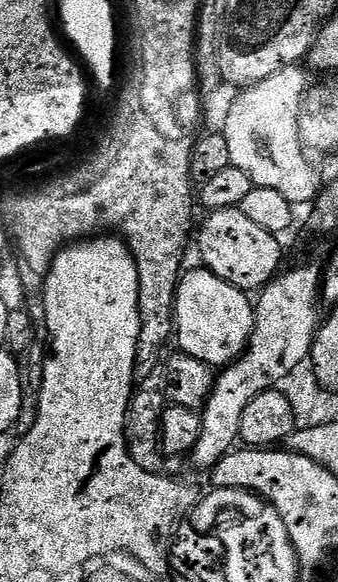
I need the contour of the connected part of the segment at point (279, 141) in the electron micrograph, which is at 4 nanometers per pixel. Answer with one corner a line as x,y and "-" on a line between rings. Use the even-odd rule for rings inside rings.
302,65
286,66
273,76
265,76
256,86
246,87
232,101
225,123
225,144
229,144
231,164
249,176
252,186
274,188
293,204
311,204
321,191
319,174
304,149
298,118
304,95
309,89
308,71
-
307,73
307,74
306,74

